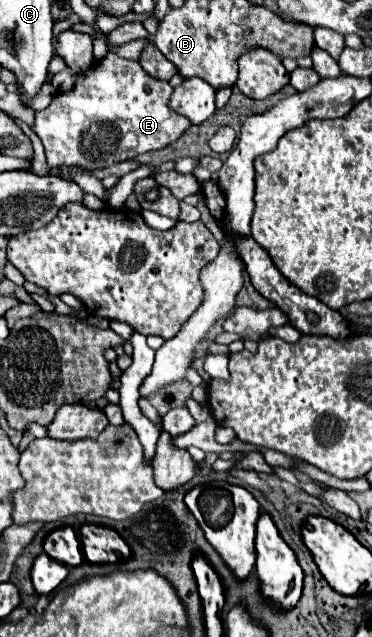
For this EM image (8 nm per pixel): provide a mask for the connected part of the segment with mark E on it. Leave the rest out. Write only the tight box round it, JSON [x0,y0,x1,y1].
[33,54,191,170]

